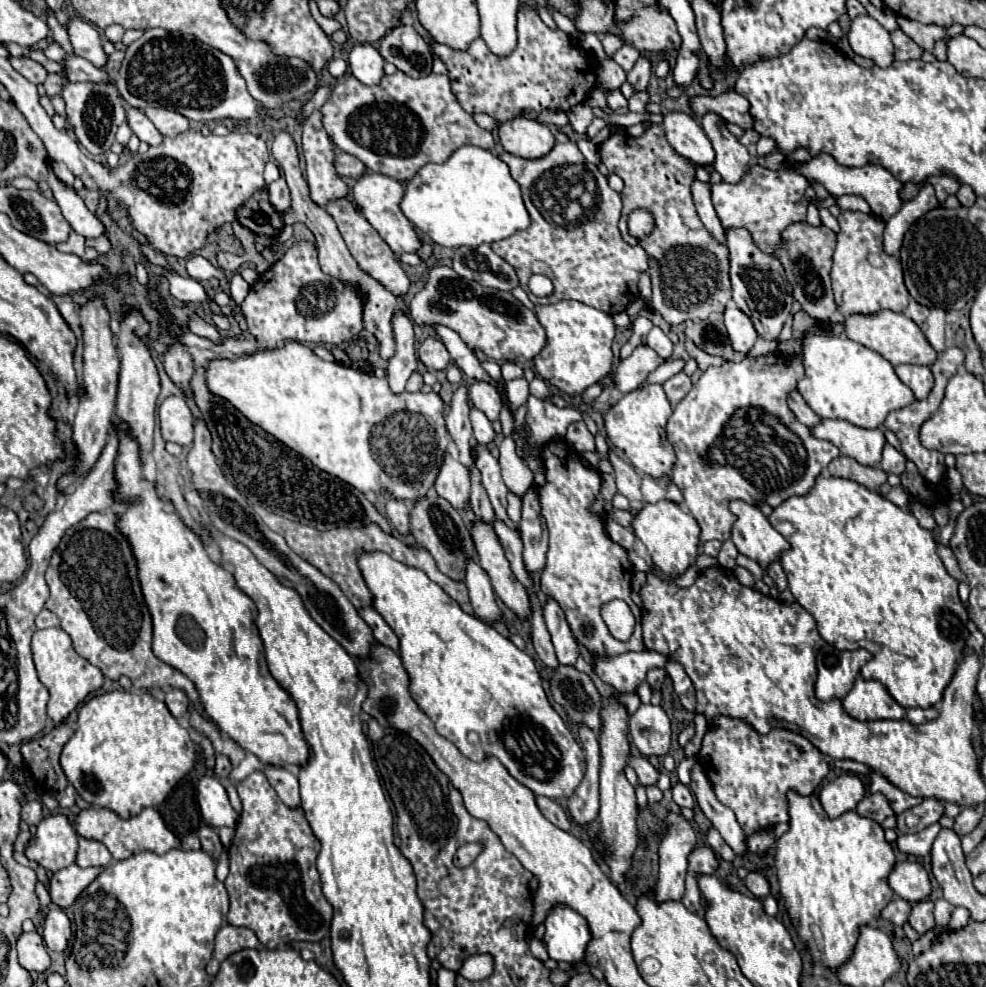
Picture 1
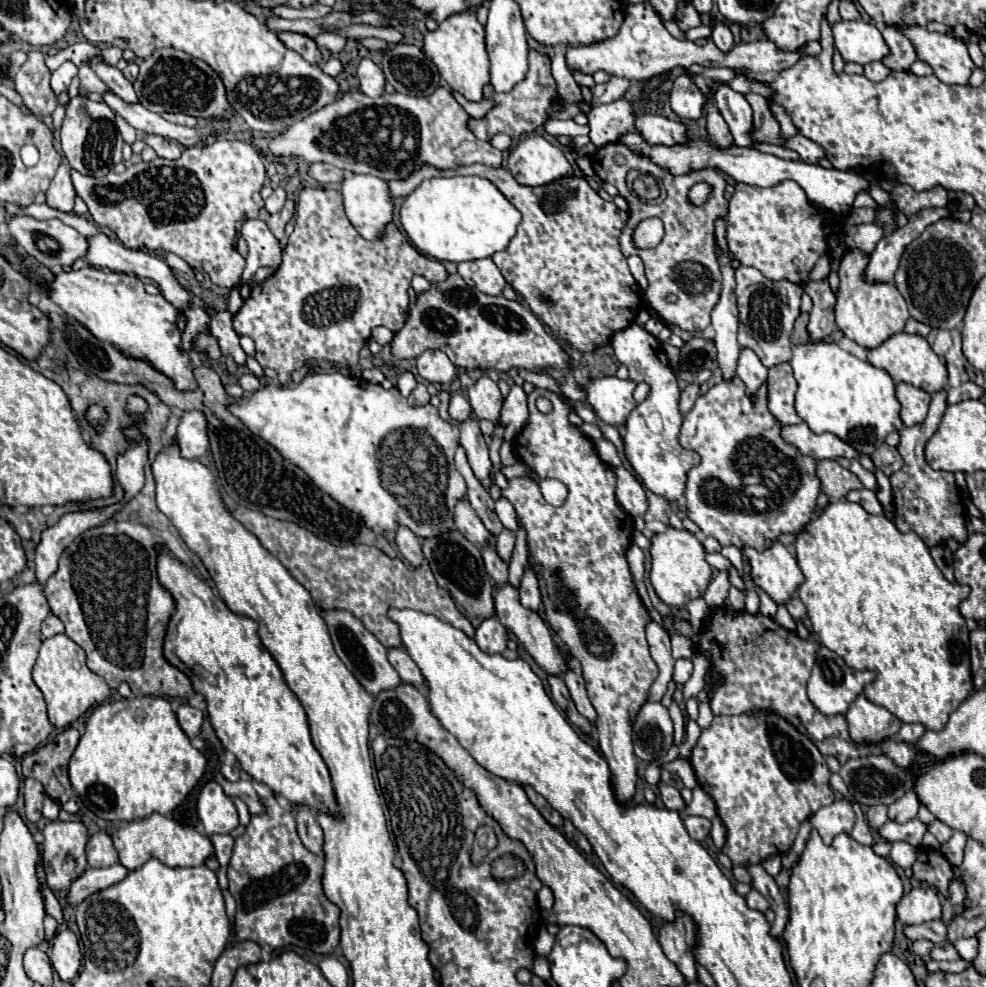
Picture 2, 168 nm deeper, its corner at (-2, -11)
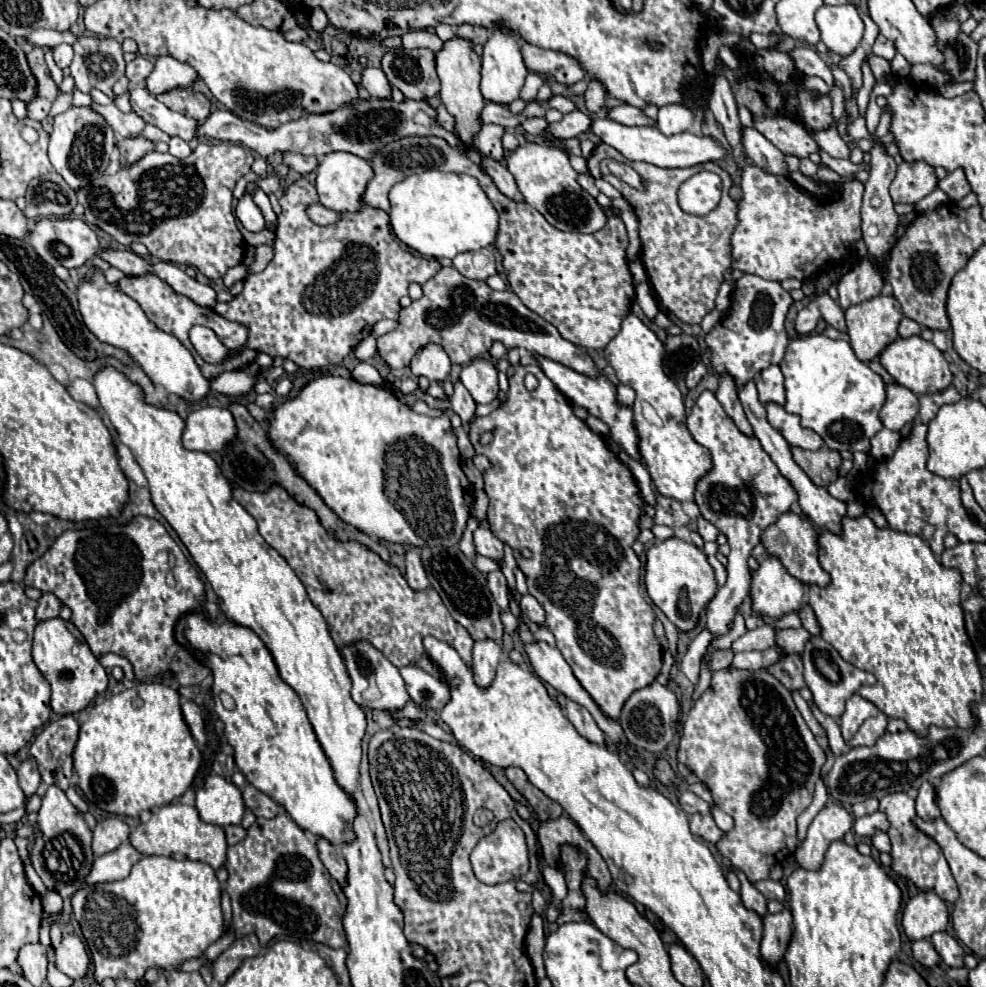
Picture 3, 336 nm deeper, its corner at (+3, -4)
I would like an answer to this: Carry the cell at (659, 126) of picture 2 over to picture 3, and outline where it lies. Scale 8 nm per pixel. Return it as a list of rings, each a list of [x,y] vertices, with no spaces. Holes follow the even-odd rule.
[[[622,103],[618,107],[608,109],[608,117],[614,119],[614,121],[618,121],[618,123],[622,123],[622,125],[648,125],[648,127],[650,125],[656,125],[650,117],[646,117],[642,113],[642,109],[632,107],[628,103]]]

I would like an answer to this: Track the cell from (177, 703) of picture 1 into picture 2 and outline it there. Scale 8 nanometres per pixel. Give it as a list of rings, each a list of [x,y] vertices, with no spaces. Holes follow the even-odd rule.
[[[181,704],[175,714],[177,714],[177,720],[179,720],[181,730],[189,738],[195,738],[199,734],[201,722],[203,722],[203,712],[197,710],[197,708],[193,708],[193,706],[189,706],[189,704]]]

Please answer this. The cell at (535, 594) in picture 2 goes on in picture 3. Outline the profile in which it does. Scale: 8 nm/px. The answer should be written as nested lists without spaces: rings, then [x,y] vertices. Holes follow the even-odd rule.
[[[522,595],[520,609],[522,609],[522,617],[526,617],[528,621],[532,621],[536,625],[546,625],[546,613],[532,595]]]

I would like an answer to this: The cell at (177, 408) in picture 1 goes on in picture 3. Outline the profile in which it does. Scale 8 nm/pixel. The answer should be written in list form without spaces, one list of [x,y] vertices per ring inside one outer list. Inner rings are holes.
[[[202,407],[186,417],[182,441],[190,451],[222,451],[232,437],[236,437],[236,421],[228,409]]]

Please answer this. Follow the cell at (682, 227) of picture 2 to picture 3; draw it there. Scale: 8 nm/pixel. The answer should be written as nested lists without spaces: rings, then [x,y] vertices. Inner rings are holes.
[[[600,143],[594,149],[592,157],[588,159],[588,169],[594,179],[602,177],[598,165],[606,157],[630,165],[646,185],[644,191],[640,191],[640,189],[634,189],[628,183],[620,181],[614,175],[604,177],[610,185],[614,185],[622,193],[622,197],[632,205],[632,209],[638,217],[640,239],[642,239],[642,263],[646,267],[648,281],[652,281],[652,287],[654,287],[656,295],[660,297],[662,307],[668,309],[670,313],[674,313],[682,323],[688,323],[688,325],[700,323],[704,319],[704,315],[714,309],[714,299],[724,281],[724,273],[732,265],[730,235],[732,235],[732,229],[736,229],[736,201],[732,201],[728,195],[728,191],[732,187],[730,175],[718,163],[712,163],[712,161],[708,161],[704,165],[686,167],[686,169],[660,169],[660,167],[648,165],[648,163],[634,163],[634,161],[628,161],[626,157],[622,157],[610,145]],[[700,171],[720,171],[720,177],[722,177],[722,201],[714,211],[710,211],[708,215],[702,215],[702,217],[684,213],[676,201],[678,187],[688,177],[692,177]]]

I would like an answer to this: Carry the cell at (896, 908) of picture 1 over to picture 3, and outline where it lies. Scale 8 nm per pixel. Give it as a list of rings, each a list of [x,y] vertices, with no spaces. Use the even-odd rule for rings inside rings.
[[[934,933],[930,943],[936,947],[938,955],[948,967],[964,967],[964,947],[948,933]]]

